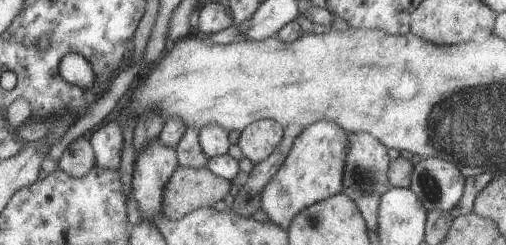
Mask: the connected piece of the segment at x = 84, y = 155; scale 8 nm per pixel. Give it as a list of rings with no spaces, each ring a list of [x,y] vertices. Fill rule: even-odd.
[[[81,135],[67,144],[58,161],[58,168],[73,178],[79,178],[86,175],[95,164],[90,142]]]

